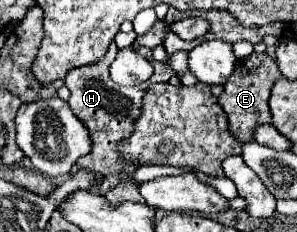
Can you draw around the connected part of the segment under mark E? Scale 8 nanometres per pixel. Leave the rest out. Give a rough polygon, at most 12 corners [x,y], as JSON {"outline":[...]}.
{"outline":[[267,52],[237,62],[219,104],[241,142],[271,122],[281,78]]}

